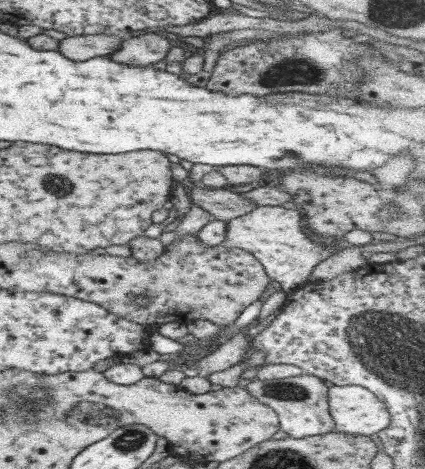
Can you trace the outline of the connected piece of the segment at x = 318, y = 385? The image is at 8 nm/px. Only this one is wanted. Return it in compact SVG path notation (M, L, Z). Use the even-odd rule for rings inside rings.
M304 373L291 378L271 380L254 378L244 382L243 386L249 391L249 395L253 395L257 401L274 410L281 432L285 432L291 438L327 434L334 430L334 423L328 409L328 387L317 376Z

